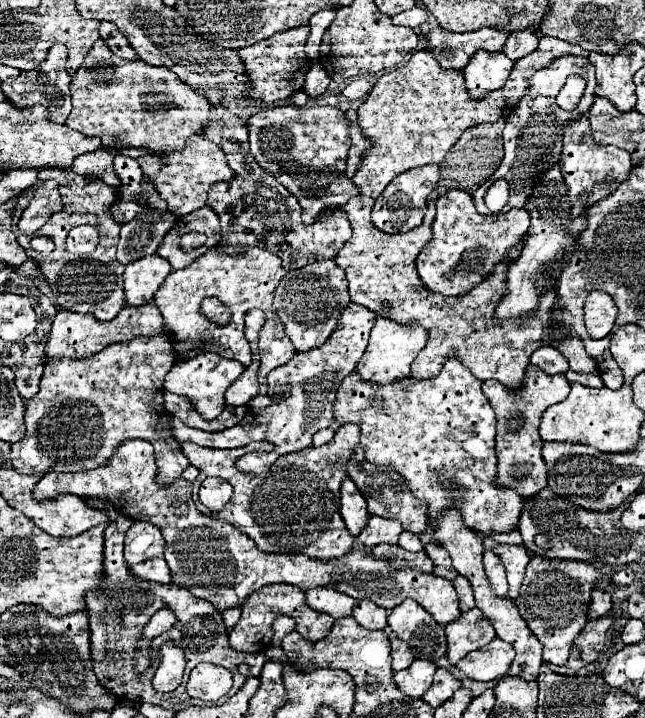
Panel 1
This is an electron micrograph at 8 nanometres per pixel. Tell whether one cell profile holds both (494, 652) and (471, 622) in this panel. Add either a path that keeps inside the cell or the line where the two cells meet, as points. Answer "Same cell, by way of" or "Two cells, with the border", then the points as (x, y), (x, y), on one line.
Two cells, with the border (455, 666), (465, 655), (485, 647), (496, 636)

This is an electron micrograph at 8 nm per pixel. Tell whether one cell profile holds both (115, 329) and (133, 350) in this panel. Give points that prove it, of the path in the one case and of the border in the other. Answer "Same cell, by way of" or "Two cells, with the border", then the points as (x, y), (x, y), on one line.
Two cells, with the border (47, 361), (88, 359), (113, 343), (127, 342), (137, 337), (153, 335), (165, 334), (170, 336)

